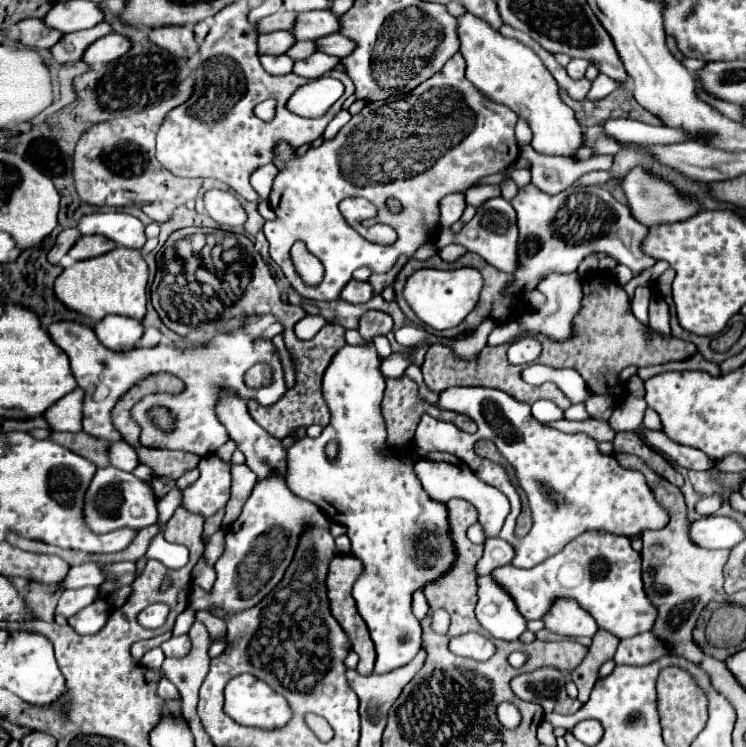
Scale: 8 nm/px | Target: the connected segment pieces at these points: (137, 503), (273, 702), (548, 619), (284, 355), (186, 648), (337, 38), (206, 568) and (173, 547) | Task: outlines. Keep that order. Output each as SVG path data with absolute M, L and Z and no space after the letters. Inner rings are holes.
M114 466L98 468L86 492L86 522L94 532L112 532L118 528L140 530L158 524L158 498L154 490L134 474L122 472Z
M250 674L238 675L227 683L224 689L224 711L234 722L262 730L284 728L292 718L292 708L286 702L286 698Z
M560 600L554 608L544 616L546 628L558 632L562 636L588 636L592 638L598 632L594 618L578 608L574 600Z
M276 335L272 338L274 345L276 346L280 355L280 360L283 364L284 378L288 388L292 388L295 385L296 375L295 367L292 362L291 356L284 344L282 335Z
M178 636L178 638L170 638L166 640L162 646L164 654L170 656L186 656L186 652L190 652L190 638L188 636Z
M336 32L334 36L324 36L324 38L318 38L318 44L322 44L322 52L326 54L332 54L332 56L338 56L338 58L346 58L354 52L356 44L354 40L346 38L344 34Z
M200 558L196 562L196 566L192 568L192 582L198 584L200 588L204 588L204 590L210 590L214 586L214 580L216 580L214 566L210 566L204 558Z
M158 534L148 552L146 552L146 558L156 558L160 560L166 568L170 570L176 570L176 568L182 568L186 562L188 562L188 550L180 544L172 544L172 542L166 542L162 534Z

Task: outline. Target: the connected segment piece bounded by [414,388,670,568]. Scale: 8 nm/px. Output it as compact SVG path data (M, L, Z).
M448 388L440 394L440 408L470 416L478 424L476 434L464 434L454 424L422 416L414 444L424 452L450 452L466 464L472 464L476 440L492 440L508 464L516 470L520 488L526 492L534 526L524 538L514 536L514 528L502 528L500 538L516 548L512 566L534 568L546 558L558 554L568 542L588 530L606 530L628 538L644 530L660 530L670 522L668 512L656 502L654 492L638 470L622 468L616 458L602 456L598 444L586 434L564 434L542 426L530 414L530 406L514 400L494 388Z

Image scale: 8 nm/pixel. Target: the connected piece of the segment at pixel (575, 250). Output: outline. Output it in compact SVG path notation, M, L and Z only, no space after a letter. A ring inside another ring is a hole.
M534 184L522 186L512 200L512 206L518 214L520 228L520 268L514 272L512 292L534 290L538 280L546 278L552 272L576 272L580 262L590 252L604 252L614 258L618 264L626 264L632 272L642 272L656 264L656 258L648 256L642 250L648 228L638 224L626 204L618 202L602 186L578 186L556 196L550 196L538 190ZM576 200L576 206L572 206Z

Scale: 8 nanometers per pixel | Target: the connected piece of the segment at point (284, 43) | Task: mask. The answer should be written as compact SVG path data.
M282 30L282 32L270 32L270 34L260 34L258 36L258 54L284 54L294 46L296 38L292 32Z

